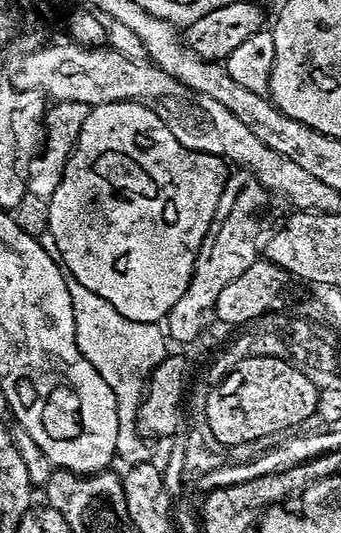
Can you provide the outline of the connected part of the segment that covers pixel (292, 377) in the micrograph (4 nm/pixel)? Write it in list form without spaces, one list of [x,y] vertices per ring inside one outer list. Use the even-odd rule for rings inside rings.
[[[256,357],[240,360],[226,374],[225,378],[211,388],[207,406],[204,409],[208,426],[220,444],[230,447],[246,442],[258,441],[269,434],[281,435],[288,428],[308,420],[317,408],[317,392],[302,368],[293,366],[285,358]]]

